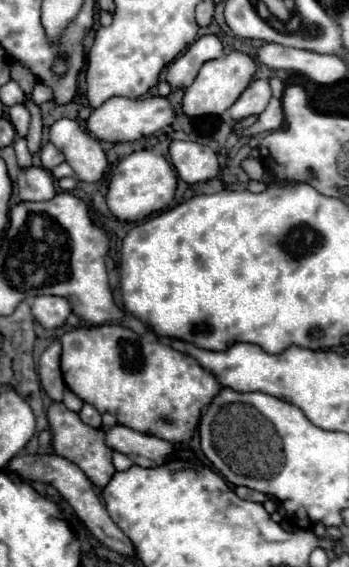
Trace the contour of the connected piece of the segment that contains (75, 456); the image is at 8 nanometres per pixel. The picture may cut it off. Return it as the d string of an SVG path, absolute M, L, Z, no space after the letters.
M53 402L47 408L47 420L49 420L49 430L53 434L55 452L59 456L67 458L69 462L77 464L95 486L105 488L109 484L109 480L113 478L113 474L115 474L115 468L111 464L113 450L105 442L105 432L101 428L91 428L91 426L83 424L81 418L79 418L79 414L73 412L73 410L69 410L63 402Z

